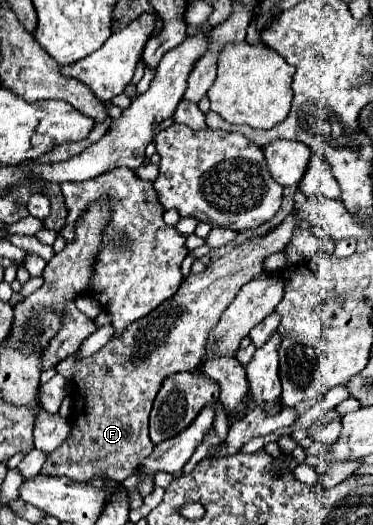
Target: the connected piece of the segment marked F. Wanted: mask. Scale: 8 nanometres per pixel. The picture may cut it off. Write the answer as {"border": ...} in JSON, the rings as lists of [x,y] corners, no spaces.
{"border":[[[292,211],[268,235],[248,239],[208,265],[204,273],[184,279],[174,297],[162,303],[162,307],[156,307],[146,319],[134,323],[122,339],[112,339],[90,359],[76,359],[72,355],[58,363],[58,375],[74,377],[74,431],[58,451],[50,453],[42,473],[66,475],[72,481],[88,481],[96,473],[106,473],[112,479],[124,481],[136,471],[154,451],[148,433],[148,415],[160,383],[172,373],[200,367],[210,331],[218,325],[220,315],[236,299],[242,285],[256,275],[264,275],[266,257],[284,251],[292,241],[294,229],[308,227],[312,227],[310,221],[306,223],[306,219],[300,219]]]}

